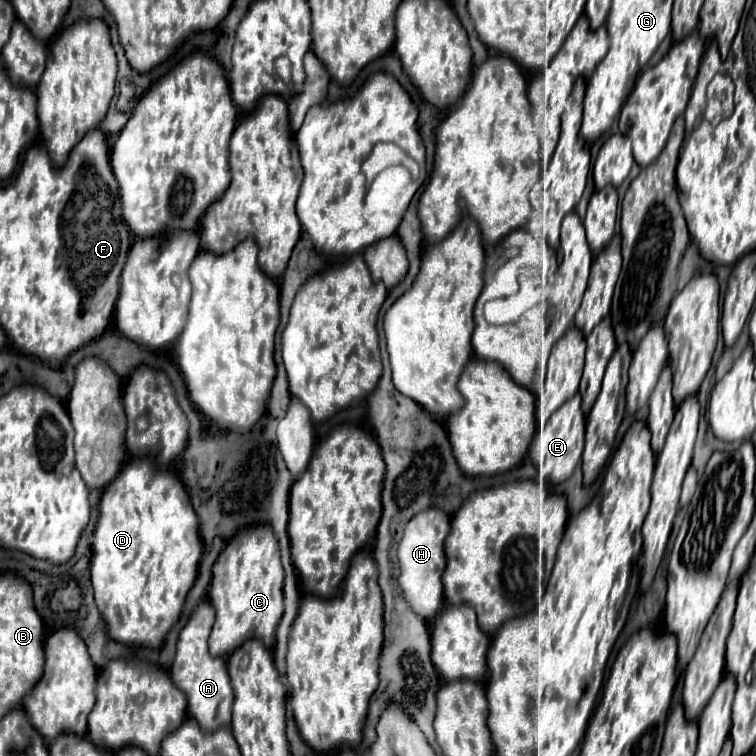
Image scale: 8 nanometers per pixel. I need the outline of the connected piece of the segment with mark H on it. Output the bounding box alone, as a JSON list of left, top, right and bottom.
[398,507,450,623]

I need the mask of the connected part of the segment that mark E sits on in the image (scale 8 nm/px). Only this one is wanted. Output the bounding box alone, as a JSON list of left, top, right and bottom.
[528,393,586,483]

